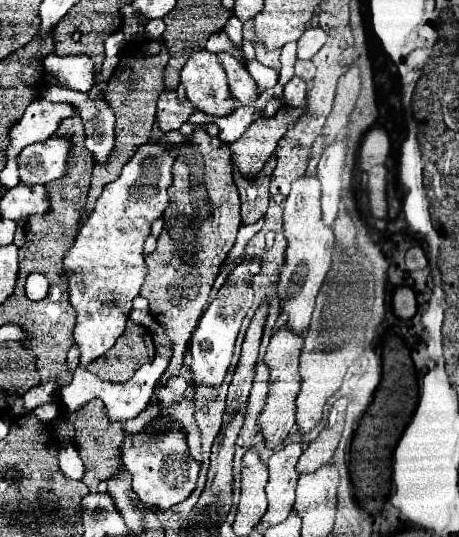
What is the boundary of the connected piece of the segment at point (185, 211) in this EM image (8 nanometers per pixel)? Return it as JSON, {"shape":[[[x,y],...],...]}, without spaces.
{"shape":[[[196,125],[194,133],[186,143],[178,147],[178,155],[174,159],[172,167],[172,185],[168,187],[170,195],[170,205],[166,207],[162,219],[164,219],[164,229],[162,235],[158,237],[156,251],[146,257],[146,279],[142,283],[140,295],[150,301],[150,311],[158,323],[162,323],[172,339],[172,359],[162,375],[160,383],[166,383],[170,377],[180,373],[182,367],[182,355],[186,349],[186,343],[190,339],[190,333],[194,331],[200,315],[204,313],[204,307],[208,303],[208,295],[212,289],[212,283],[220,271],[220,265],[224,263],[230,247],[234,245],[236,231],[240,227],[240,197],[238,189],[232,177],[232,163],[230,163],[230,149],[226,143],[220,141],[220,137],[212,137],[204,125]]]}

